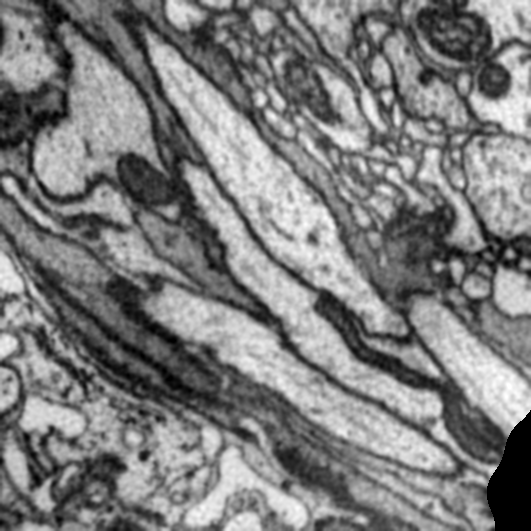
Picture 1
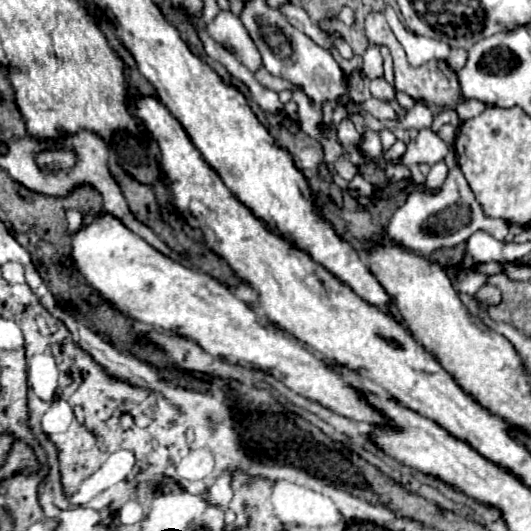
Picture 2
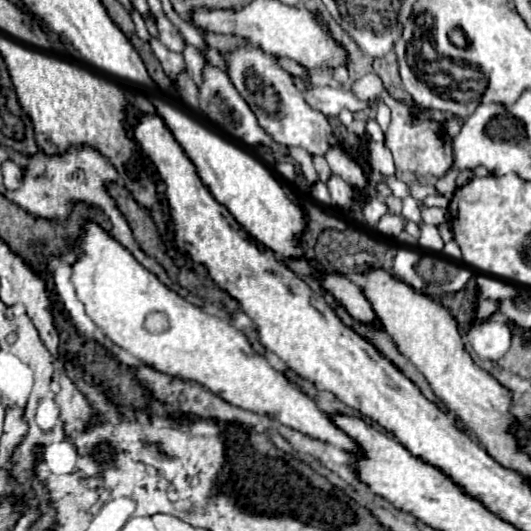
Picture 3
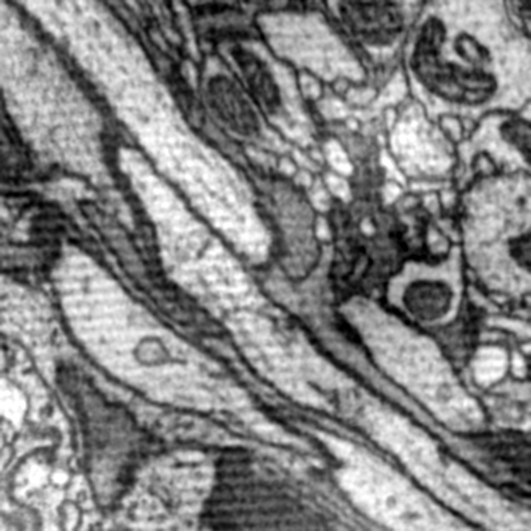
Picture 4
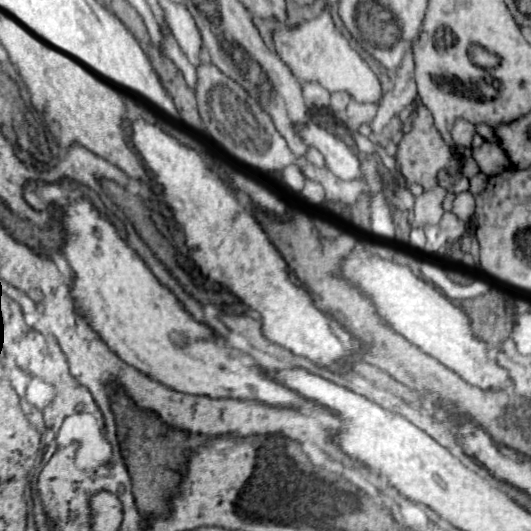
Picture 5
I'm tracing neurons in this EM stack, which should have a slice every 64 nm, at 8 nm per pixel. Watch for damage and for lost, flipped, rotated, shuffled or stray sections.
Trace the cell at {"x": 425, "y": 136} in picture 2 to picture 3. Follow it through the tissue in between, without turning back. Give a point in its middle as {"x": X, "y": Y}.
{"x": 434, "y": 216}

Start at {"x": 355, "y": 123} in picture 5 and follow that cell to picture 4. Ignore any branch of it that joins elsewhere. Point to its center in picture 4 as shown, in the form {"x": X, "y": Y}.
{"x": 359, "y": 96}

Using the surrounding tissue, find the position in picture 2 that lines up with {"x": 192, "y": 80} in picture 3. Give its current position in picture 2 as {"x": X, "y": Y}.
{"x": 197, "y": 8}

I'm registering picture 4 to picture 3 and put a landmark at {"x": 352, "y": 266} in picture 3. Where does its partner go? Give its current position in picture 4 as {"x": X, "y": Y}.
{"x": 346, "y": 299}

